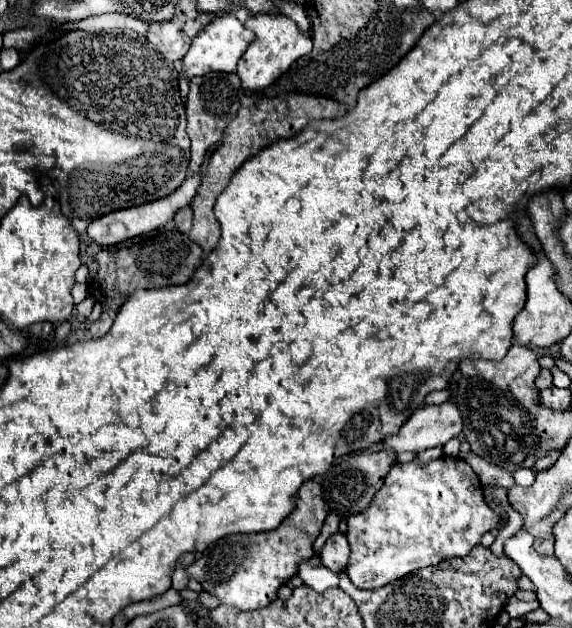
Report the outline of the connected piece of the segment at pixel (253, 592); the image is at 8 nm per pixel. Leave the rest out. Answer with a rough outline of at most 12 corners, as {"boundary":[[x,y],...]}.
{"boundary":[[306,481],[274,529],[214,541],[188,569],[240,611],[268,607],[314,557],[328,515]]}

